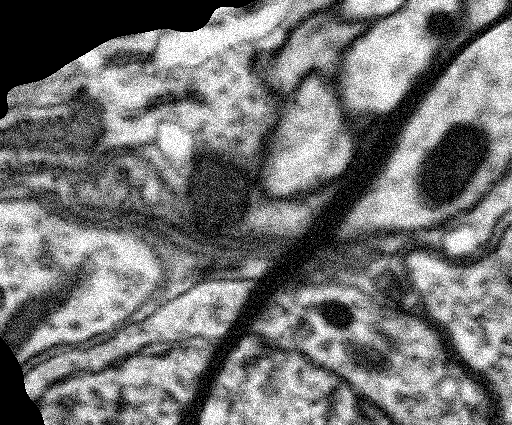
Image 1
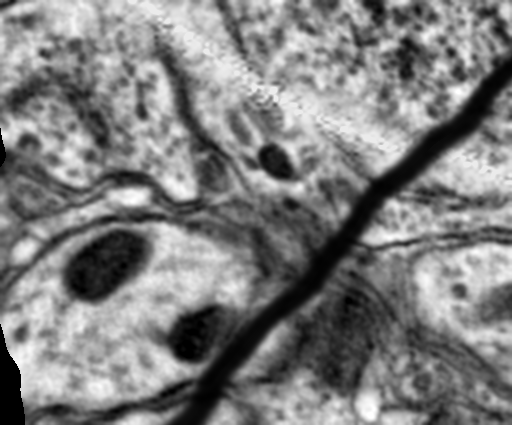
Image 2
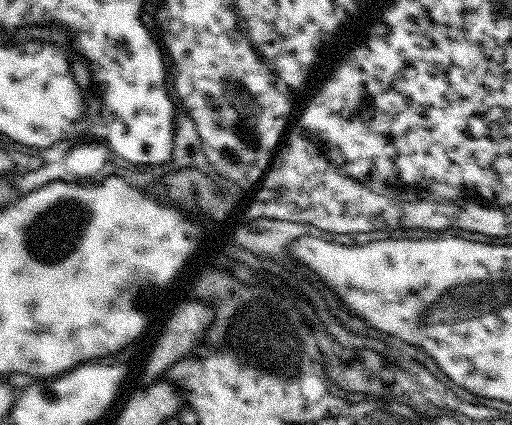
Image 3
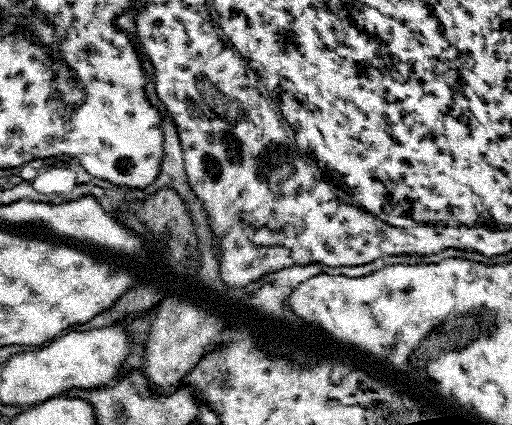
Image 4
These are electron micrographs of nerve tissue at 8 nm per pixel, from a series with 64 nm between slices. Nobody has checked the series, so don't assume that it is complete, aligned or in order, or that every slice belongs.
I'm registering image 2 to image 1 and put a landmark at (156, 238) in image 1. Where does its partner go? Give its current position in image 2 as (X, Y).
(412, 309)

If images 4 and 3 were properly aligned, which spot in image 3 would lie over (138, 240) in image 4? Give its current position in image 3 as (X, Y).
(171, 221)

